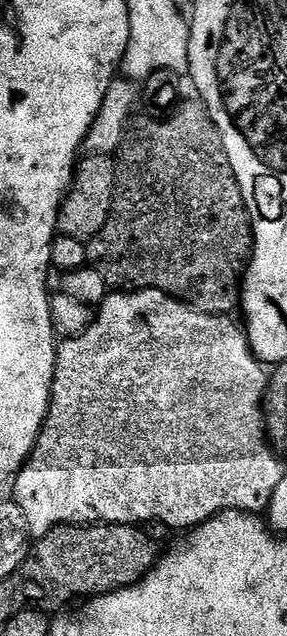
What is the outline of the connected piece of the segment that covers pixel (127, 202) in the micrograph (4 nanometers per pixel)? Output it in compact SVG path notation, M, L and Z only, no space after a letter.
M200 104L178 108L176 112L164 119L146 120L146 125L138 129L130 128L122 140L119 156L115 161L117 181L113 184L113 202L109 218L97 236L87 245L87 261L94 269L103 275L106 286L113 291L136 291L139 289L158 289L171 295L177 301L198 309L200 313L216 313L218 315L232 314L232 309L238 308L243 297L243 274L253 256L253 223L249 220L249 209L241 194L235 171L231 167L229 157L221 146L221 138L217 126L209 118L208 112Z

